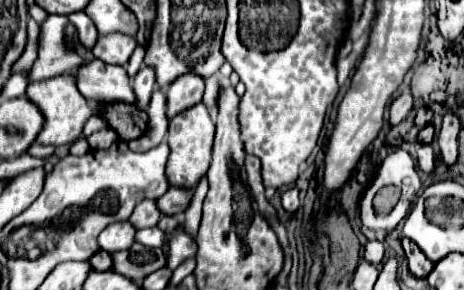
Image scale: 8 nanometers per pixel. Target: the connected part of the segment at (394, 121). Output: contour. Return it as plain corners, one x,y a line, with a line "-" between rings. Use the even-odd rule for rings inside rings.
402,91
402,95
398,99
394,99
392,107
390,107
390,125
398,125
412,109
412,93
410,91

